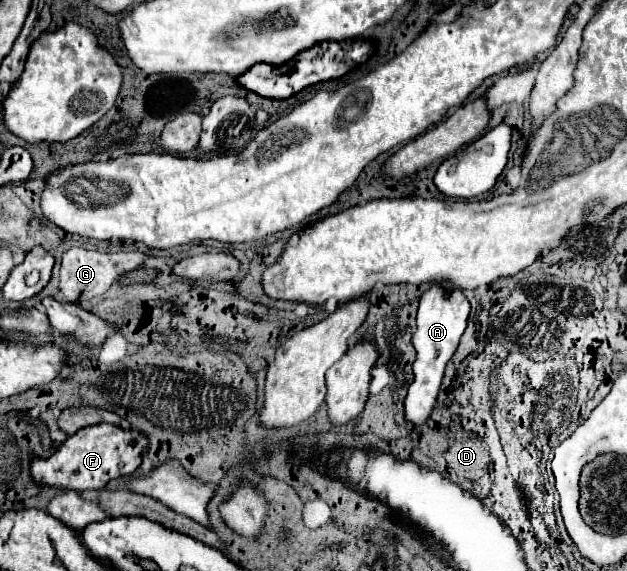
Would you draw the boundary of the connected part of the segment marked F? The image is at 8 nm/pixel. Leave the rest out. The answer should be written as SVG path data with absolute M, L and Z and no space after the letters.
M95 424L69 436L61 448L49 458L29 458L31 478L39 486L53 486L61 490L101 490L109 480L129 476L141 466L141 454L147 448L147 438L137 430L123 430L113 424Z

